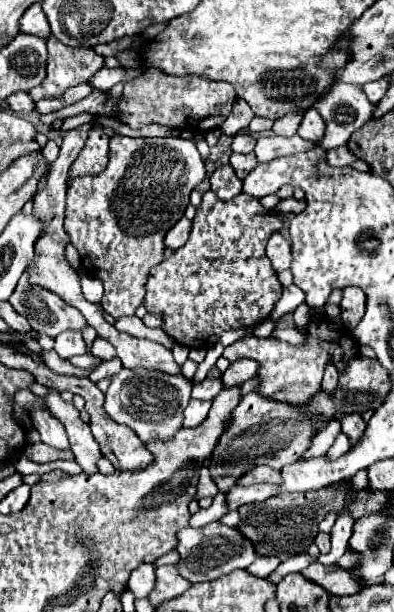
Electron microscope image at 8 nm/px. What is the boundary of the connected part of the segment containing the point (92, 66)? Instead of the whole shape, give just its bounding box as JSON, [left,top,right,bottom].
[29,35,103,103]

